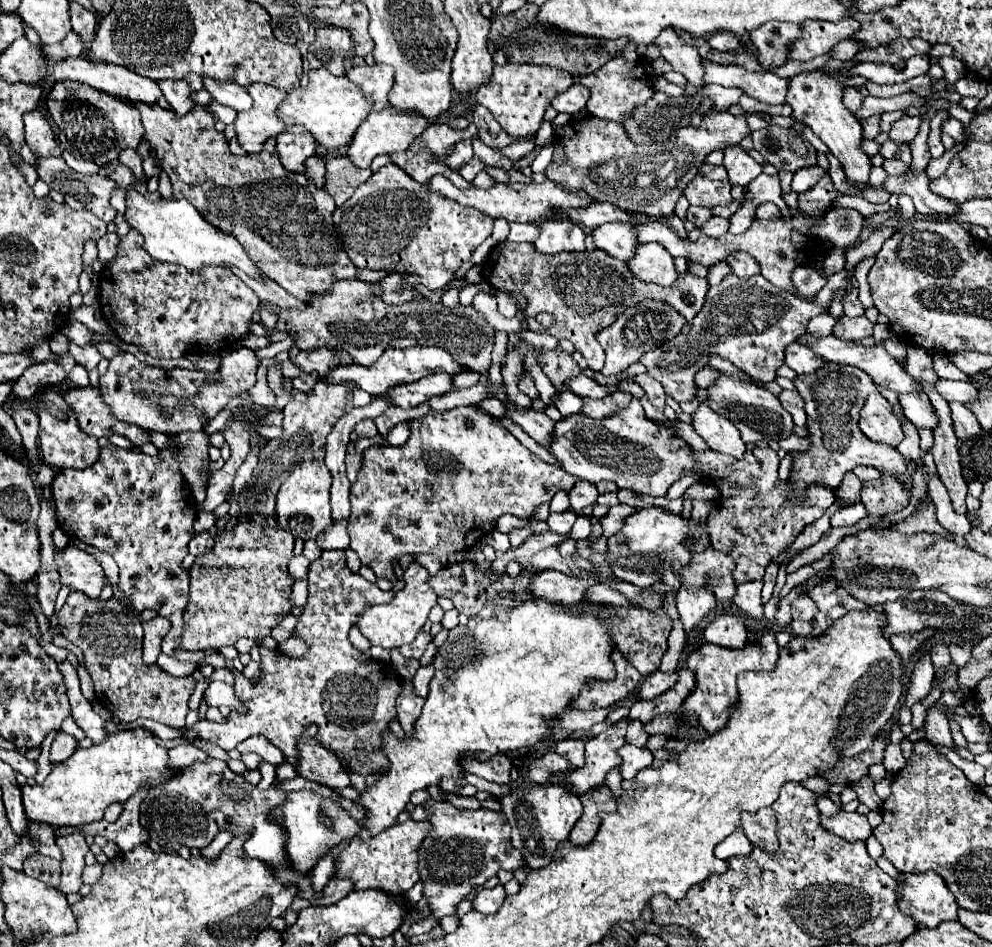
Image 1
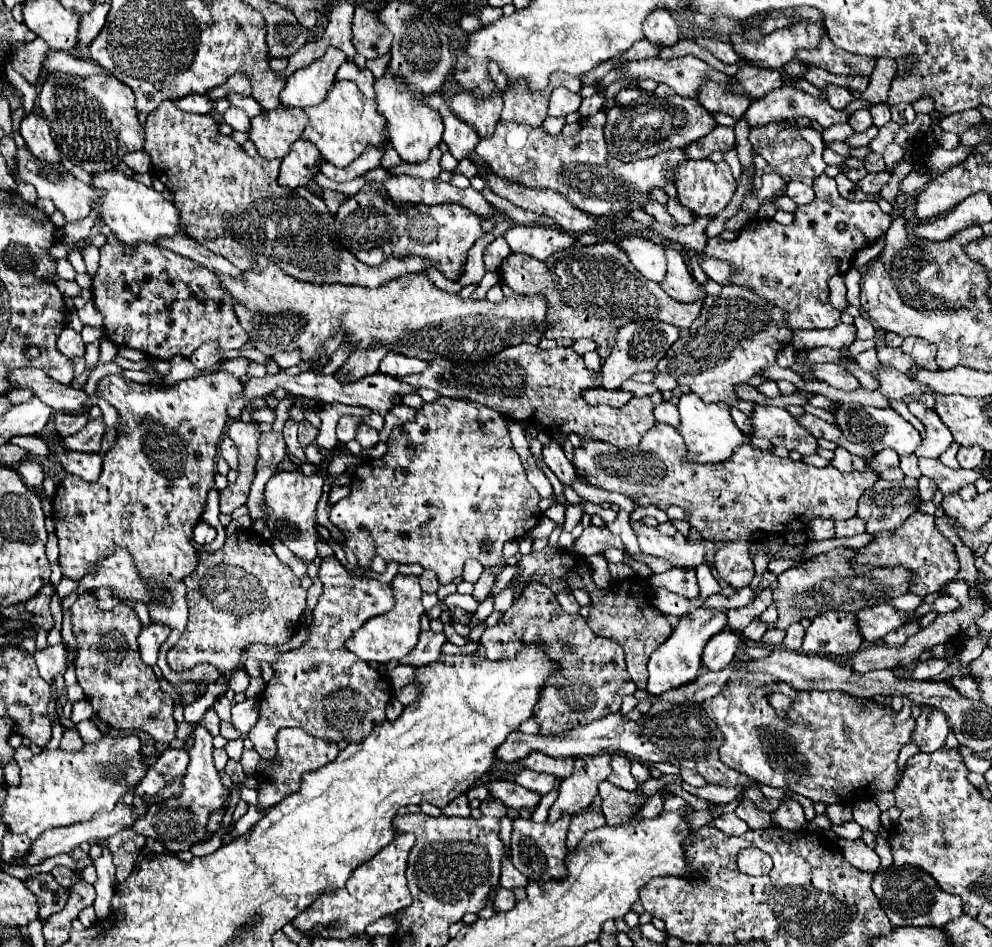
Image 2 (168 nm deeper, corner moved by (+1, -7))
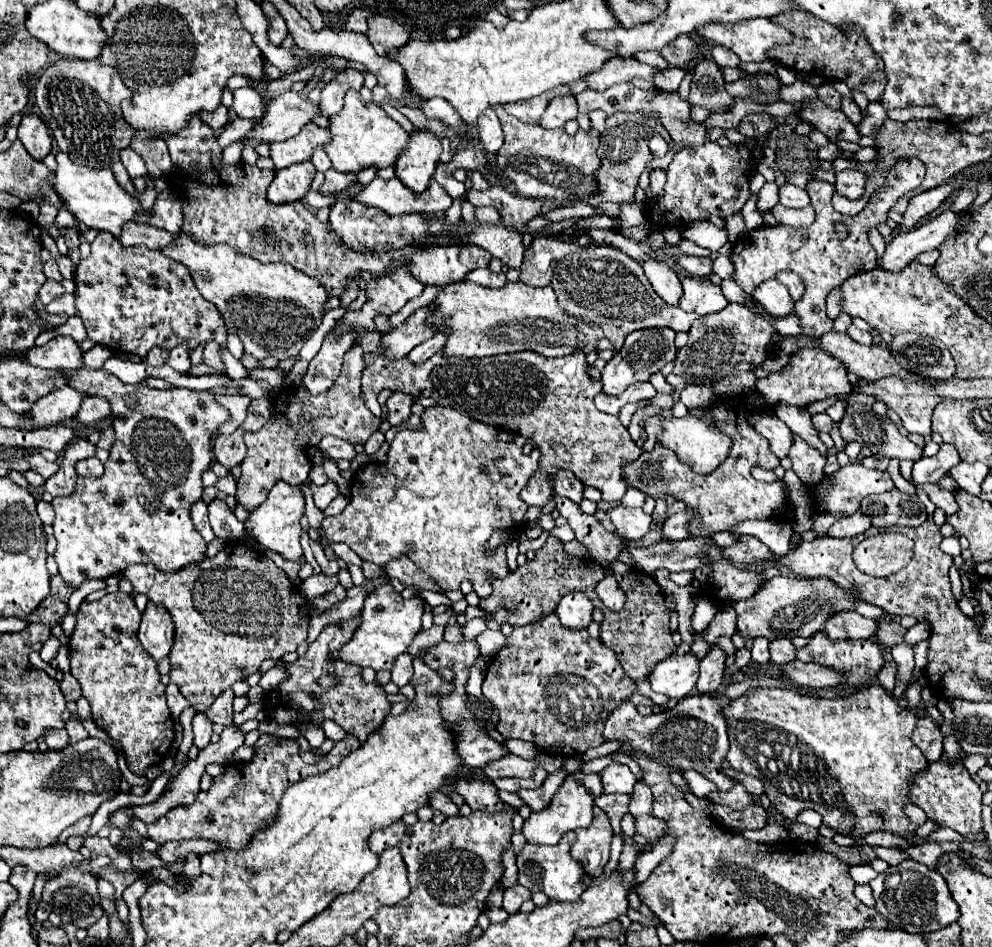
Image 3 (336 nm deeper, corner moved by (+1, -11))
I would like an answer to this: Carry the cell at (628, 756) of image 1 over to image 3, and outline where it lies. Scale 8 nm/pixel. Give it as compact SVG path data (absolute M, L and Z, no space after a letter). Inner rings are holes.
M608 764L602 772L602 786L604 792L618 792L618 794L632 794L632 788L636 784L636 776L630 772L624 764Z

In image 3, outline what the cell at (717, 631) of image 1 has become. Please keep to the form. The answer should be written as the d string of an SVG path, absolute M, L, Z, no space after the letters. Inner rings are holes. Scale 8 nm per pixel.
M710 646L710 652L706 654L706 658L700 660L700 678L696 682L696 692L700 696L706 696L718 690L718 686L724 680L724 660L726 660L726 654L716 646Z

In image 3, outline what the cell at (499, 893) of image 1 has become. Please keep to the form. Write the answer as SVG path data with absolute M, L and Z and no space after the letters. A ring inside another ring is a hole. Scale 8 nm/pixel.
M514 884L510 888L506 888L504 892L504 904L502 908L508 912L508 914L516 914L522 906L522 902L530 900L532 898L532 892L528 888L524 888L522 884Z

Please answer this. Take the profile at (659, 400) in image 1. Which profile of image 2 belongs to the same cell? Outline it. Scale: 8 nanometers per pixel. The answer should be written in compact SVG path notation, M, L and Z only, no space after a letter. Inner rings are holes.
M662 373L656 374L656 378L654 378L652 384L658 388L658 392L668 392L668 390L674 390L678 386L676 378Z

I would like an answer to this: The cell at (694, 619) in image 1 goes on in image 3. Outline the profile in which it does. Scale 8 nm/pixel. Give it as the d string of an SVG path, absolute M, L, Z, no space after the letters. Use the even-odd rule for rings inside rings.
M692 654L682 658L666 658L656 664L648 676L652 690L674 700L690 696L698 680L698 660Z

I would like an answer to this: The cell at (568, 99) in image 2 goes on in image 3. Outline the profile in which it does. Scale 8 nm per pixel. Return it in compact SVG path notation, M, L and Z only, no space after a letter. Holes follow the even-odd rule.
M572 94L554 96L554 98L550 98L550 102L546 106L546 112L540 116L538 126L546 128L546 130L562 128L570 118L576 118L576 116L578 116L578 104Z

